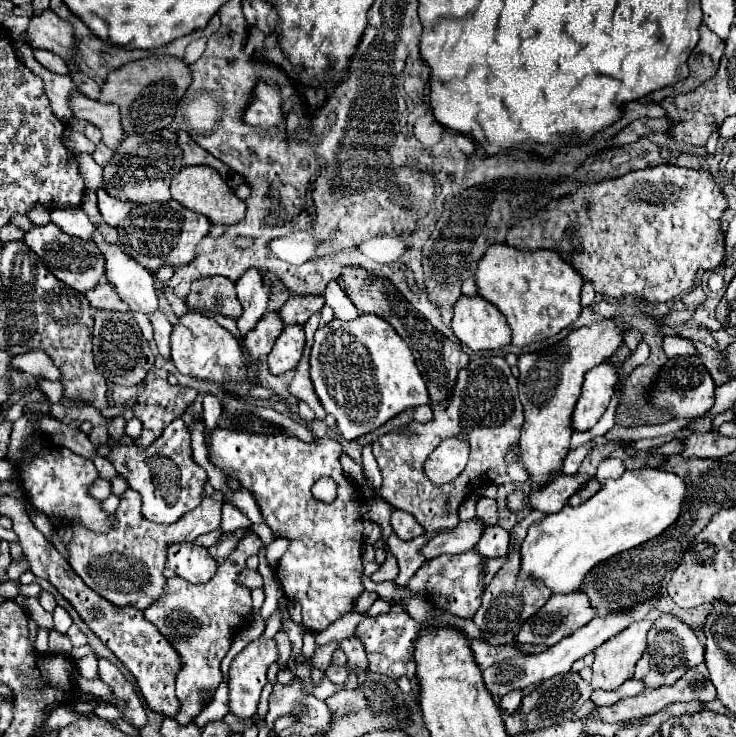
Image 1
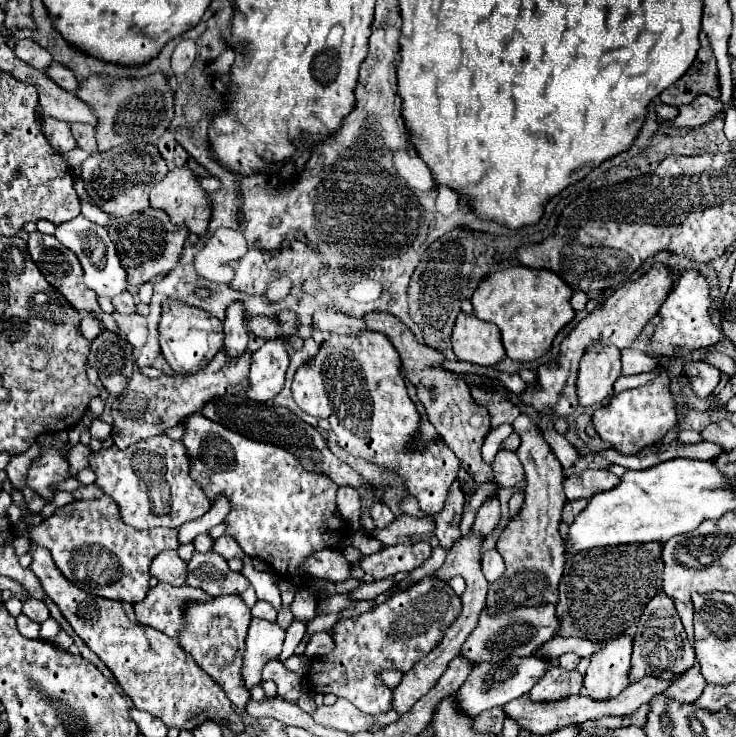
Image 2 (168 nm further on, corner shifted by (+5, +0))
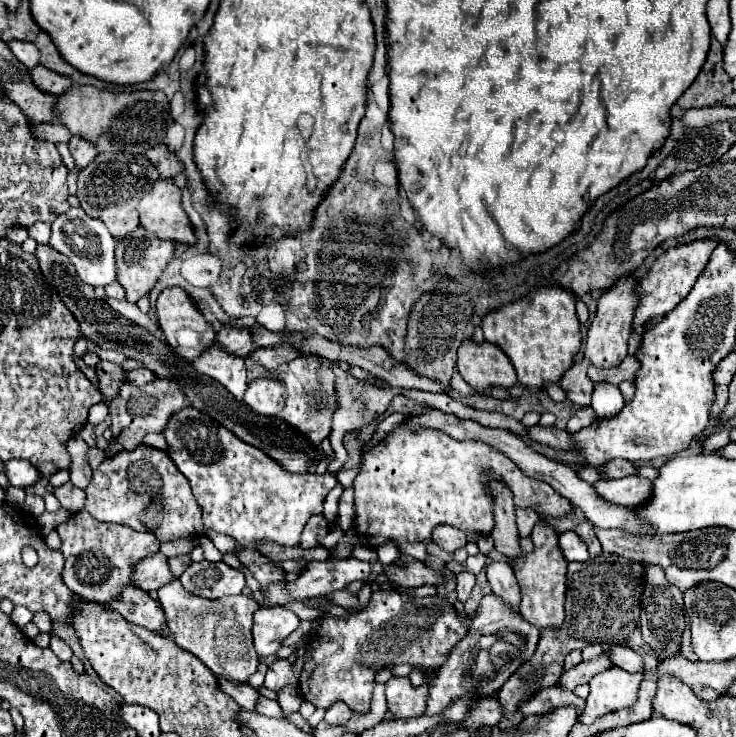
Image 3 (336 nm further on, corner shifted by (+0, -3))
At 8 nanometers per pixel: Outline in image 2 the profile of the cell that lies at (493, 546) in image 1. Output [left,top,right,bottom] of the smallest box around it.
[481,549,505,583]

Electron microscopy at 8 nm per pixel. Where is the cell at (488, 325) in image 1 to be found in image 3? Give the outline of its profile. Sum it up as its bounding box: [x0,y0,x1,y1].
[458,338,516,394]

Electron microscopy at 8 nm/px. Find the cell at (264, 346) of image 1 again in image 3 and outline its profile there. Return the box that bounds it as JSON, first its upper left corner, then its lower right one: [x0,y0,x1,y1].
[108,378,190,452]

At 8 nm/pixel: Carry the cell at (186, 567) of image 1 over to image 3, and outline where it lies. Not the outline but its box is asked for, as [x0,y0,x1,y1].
[132,554,174,592]

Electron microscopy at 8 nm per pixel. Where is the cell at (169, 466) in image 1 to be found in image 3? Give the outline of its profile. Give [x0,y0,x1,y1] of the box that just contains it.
[84,444,204,542]

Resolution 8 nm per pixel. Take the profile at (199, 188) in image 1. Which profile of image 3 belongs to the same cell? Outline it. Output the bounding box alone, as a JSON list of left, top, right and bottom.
[138,178,196,244]

